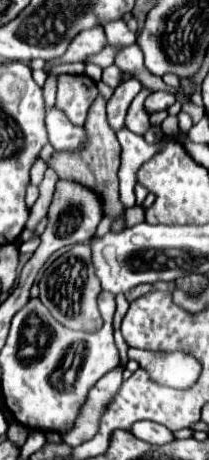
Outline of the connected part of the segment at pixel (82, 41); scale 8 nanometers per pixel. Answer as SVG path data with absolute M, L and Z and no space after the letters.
M91 27L91 29L85 29L85 31L79 31L77 37L71 41L67 53L63 57L59 57L57 61L49 61L44 67L44 71L47 72L52 66L57 63L73 63L73 61L83 61L93 55L93 53L99 53L103 47L107 45L107 39L105 39L105 33L103 29L99 27Z

